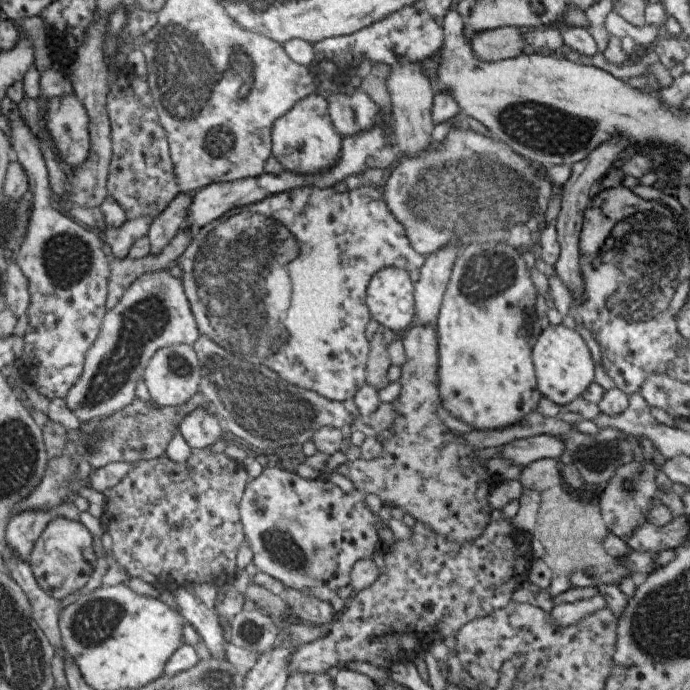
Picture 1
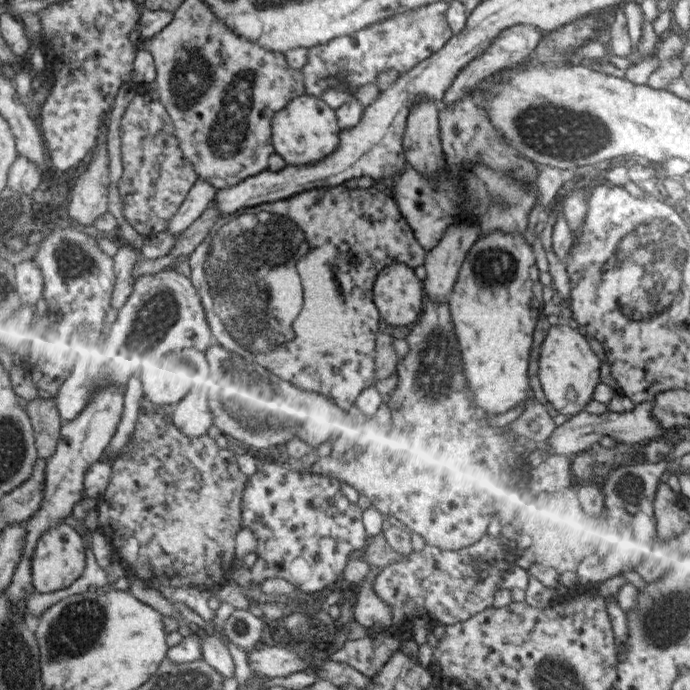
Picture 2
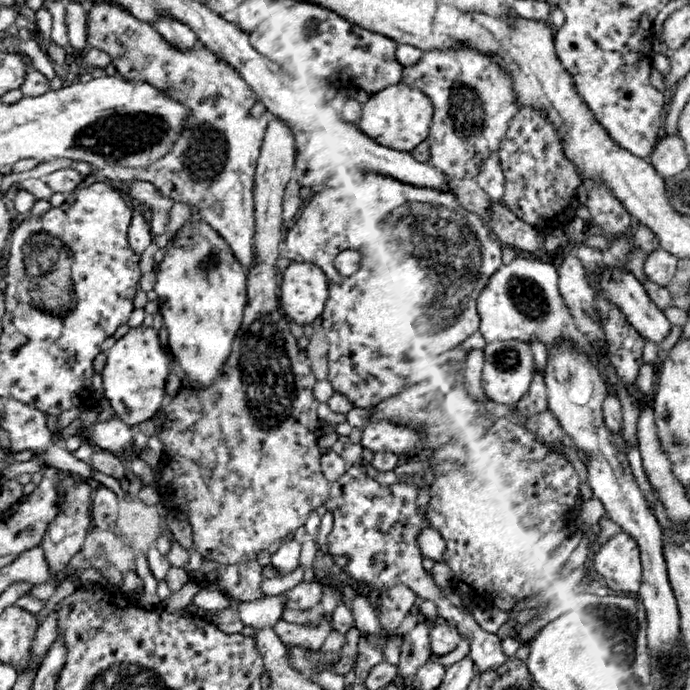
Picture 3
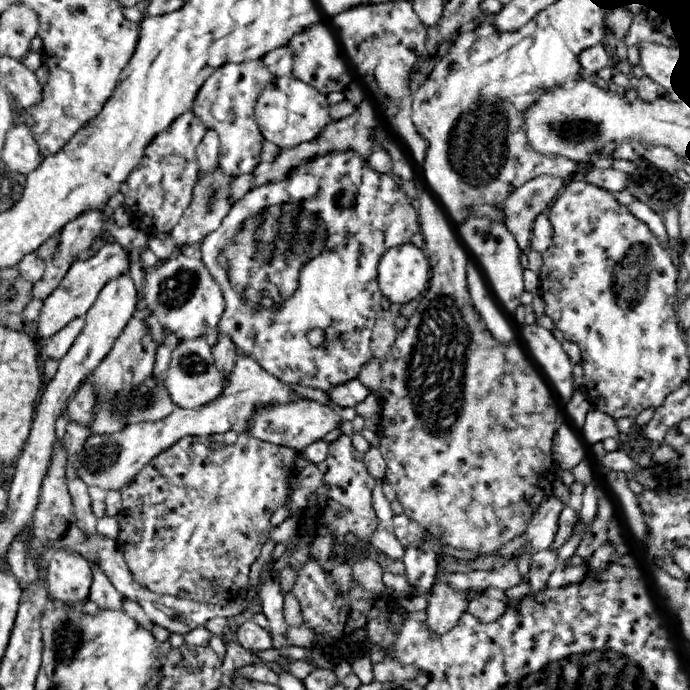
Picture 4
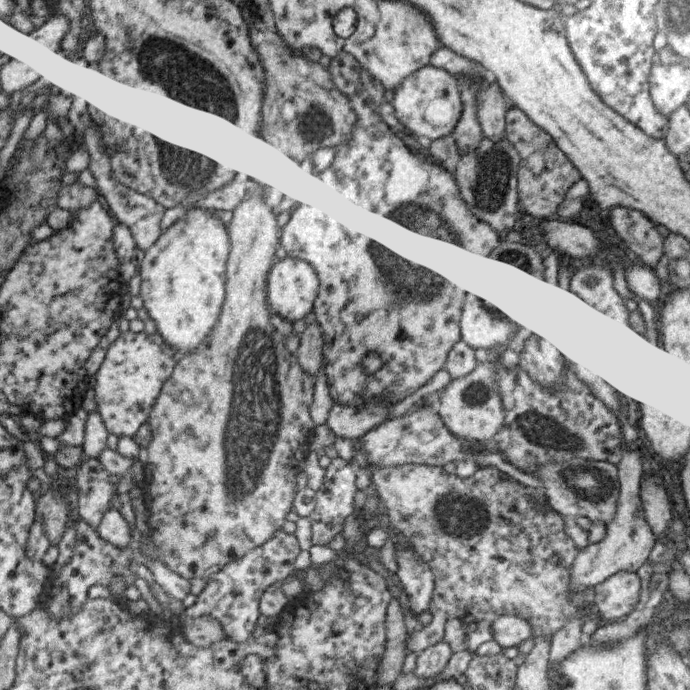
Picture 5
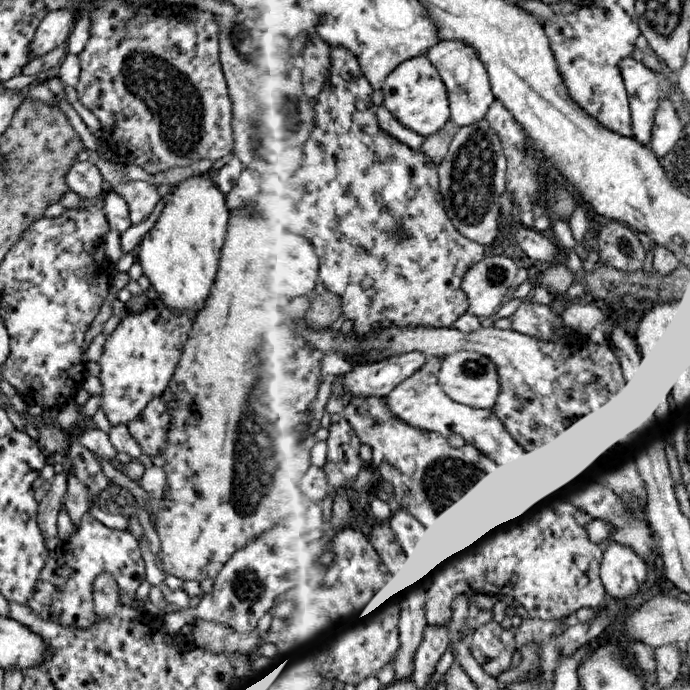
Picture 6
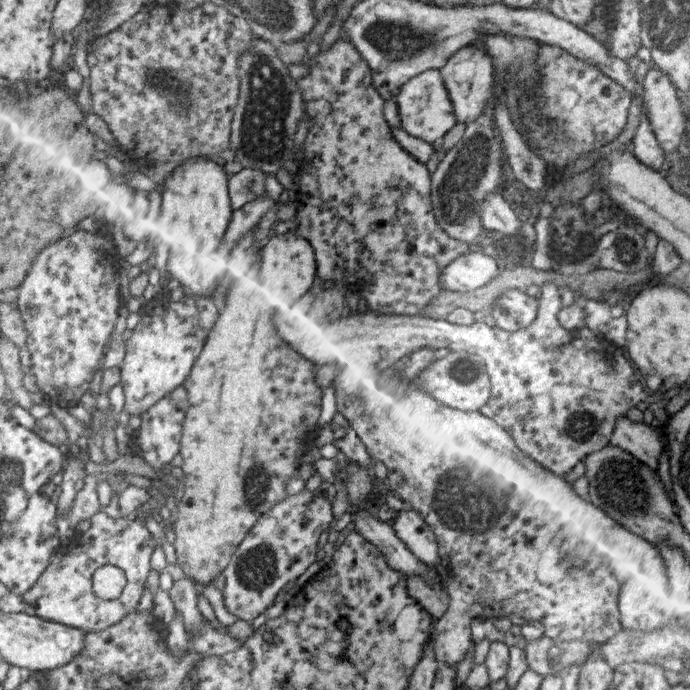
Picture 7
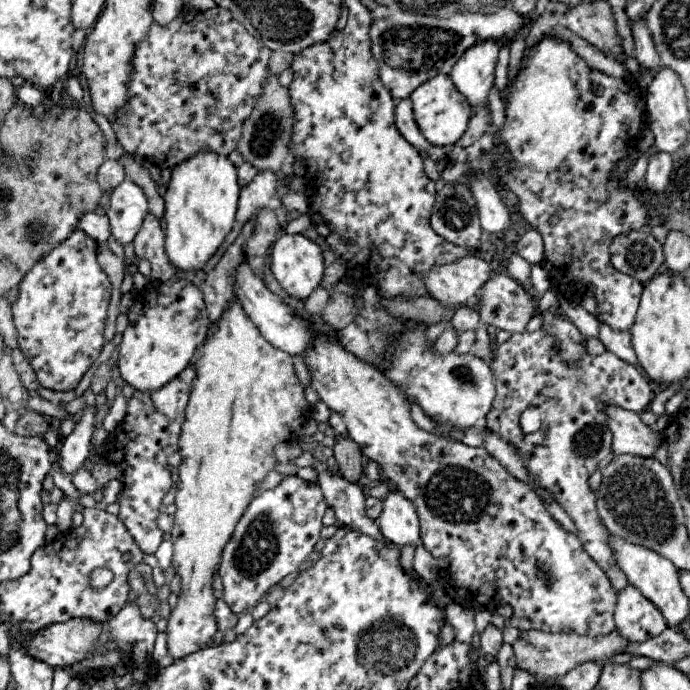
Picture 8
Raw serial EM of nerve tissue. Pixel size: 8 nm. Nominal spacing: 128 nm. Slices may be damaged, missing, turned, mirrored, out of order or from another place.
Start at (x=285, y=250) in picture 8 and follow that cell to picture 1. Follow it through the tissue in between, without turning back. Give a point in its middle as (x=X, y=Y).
(x=389, y=296)

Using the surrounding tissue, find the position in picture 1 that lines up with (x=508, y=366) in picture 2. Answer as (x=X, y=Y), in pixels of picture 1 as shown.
(x=501, y=364)

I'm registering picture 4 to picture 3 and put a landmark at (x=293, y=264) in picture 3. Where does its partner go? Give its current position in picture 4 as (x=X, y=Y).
(x=413, y=250)

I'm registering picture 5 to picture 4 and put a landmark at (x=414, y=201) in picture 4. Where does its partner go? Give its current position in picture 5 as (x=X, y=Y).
(x=284, y=219)

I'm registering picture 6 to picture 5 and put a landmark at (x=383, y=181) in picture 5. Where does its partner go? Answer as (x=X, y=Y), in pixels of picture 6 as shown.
(x=371, y=181)

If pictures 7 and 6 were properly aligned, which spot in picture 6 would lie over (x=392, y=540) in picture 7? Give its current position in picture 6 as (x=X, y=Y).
(x=383, y=534)

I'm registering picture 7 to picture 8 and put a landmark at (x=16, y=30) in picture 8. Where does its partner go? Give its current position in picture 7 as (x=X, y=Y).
(x=8, y=25)

